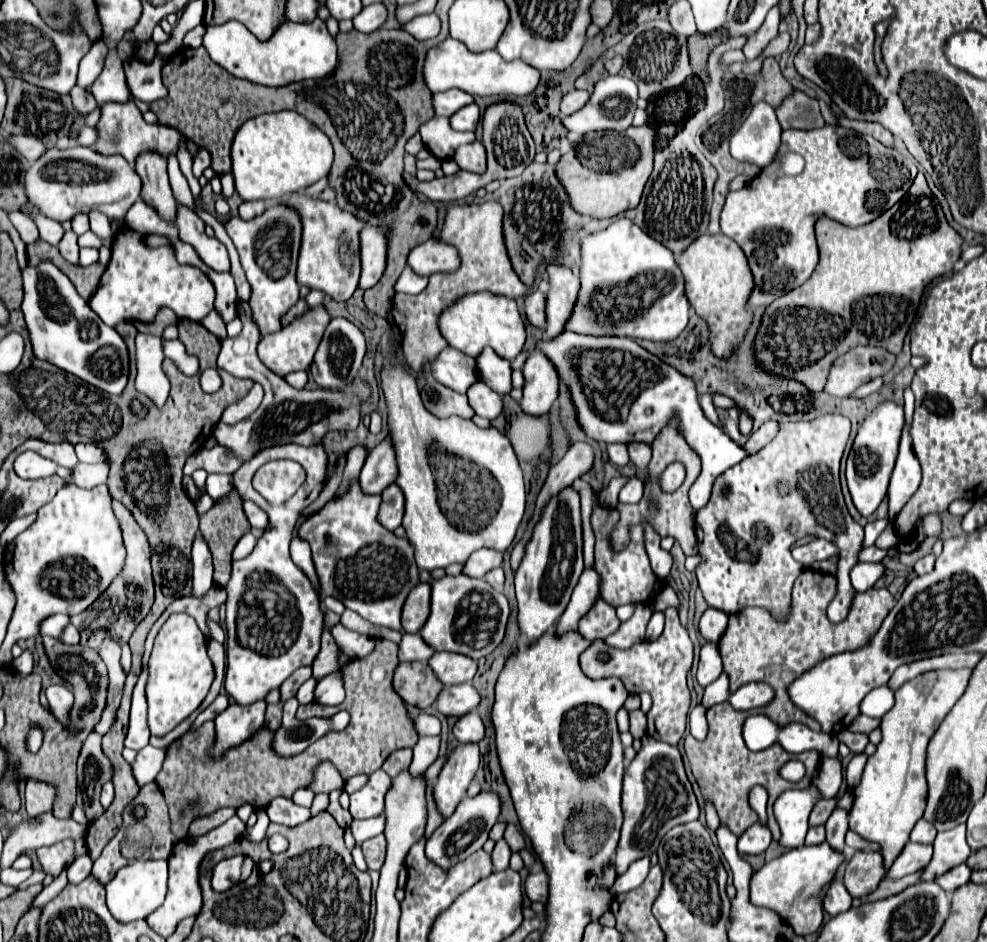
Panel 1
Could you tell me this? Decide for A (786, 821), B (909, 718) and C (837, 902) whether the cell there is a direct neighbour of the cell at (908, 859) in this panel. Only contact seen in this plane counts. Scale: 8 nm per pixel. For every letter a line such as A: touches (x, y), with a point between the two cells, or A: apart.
A: apart
B: touches (898, 854)
C: apart

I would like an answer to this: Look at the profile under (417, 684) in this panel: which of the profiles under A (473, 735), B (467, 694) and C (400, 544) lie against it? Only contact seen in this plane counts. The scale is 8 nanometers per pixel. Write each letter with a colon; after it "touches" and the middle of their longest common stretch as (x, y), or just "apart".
A: apart
B: touches (439, 695)
C: apart

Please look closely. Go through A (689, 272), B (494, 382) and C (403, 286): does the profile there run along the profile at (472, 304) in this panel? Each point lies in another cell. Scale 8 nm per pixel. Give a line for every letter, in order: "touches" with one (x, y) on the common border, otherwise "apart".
A: apart
B: touches (495, 352)
C: apart

